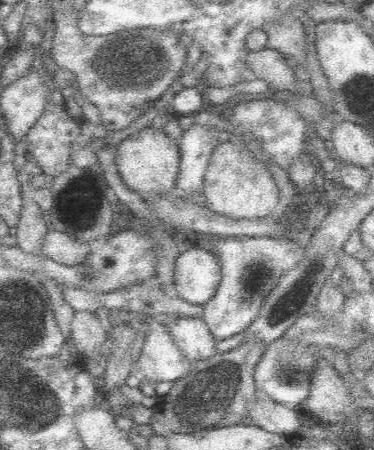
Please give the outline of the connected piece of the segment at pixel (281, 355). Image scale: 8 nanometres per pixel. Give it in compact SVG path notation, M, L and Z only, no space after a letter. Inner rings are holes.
M281 336L277 342L269 344L269 350L261 356L261 362L257 362L257 366L255 366L257 390L261 392L263 398L269 398L269 400L279 402L289 408L303 410L305 400L309 398L309 386L311 386L311 378L315 374L315 368L319 364L325 364L327 356L329 354L325 354L317 348L311 348L303 342L289 340L287 336Z

